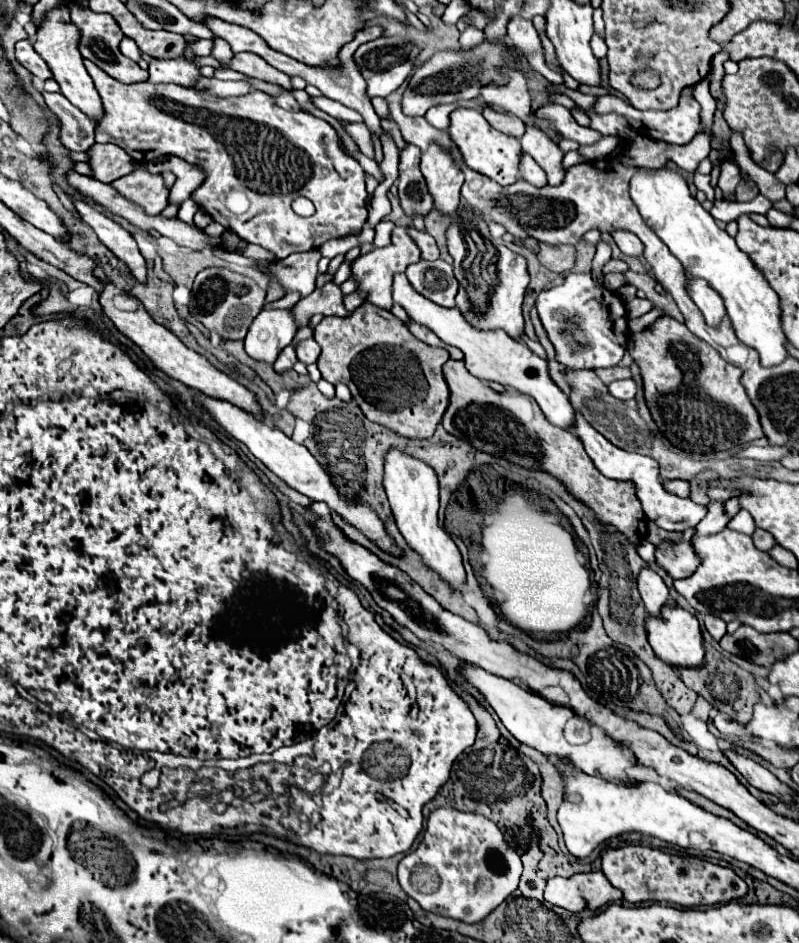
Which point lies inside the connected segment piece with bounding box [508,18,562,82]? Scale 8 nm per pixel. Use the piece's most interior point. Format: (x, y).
(524, 37)

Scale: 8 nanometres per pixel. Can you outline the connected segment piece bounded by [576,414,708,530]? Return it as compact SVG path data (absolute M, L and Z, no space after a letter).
M576 414L576 434L578 438L584 442L584 448L588 452L588 456L592 458L594 466L606 476L606 478L612 478L612 480L632 480L636 484L636 490L638 490L638 496L640 496L640 502L644 506L644 512L648 516L648 520L652 520L656 526L664 528L664 530L688 530L688 528L694 528L704 516L706 516L706 508L704 504L696 504L694 500L690 498L678 498L674 494L668 494L664 488L662 488L662 482L660 482L660 474L658 474L658 464L648 458L648 456L640 456L636 452L626 452L618 446L614 446L608 438L604 438L598 430L594 430L582 416Z

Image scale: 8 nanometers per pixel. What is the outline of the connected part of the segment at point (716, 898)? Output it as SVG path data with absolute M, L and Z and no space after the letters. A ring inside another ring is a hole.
M622 846L616 850L606 850L602 854L602 872L612 886L622 890L624 900L630 904L654 900L672 902L682 908L694 908L734 902L748 894L746 882L732 868L724 868L700 858L670 856L644 846ZM654 882L658 882L656 890L652 890Z

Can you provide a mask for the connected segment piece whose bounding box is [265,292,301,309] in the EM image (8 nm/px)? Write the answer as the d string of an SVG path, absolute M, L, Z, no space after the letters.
M289 292L286 294L283 298L272 302L272 303L266 303L265 308L271 308L271 309L290 309L298 300L300 300L301 297L297 292Z

